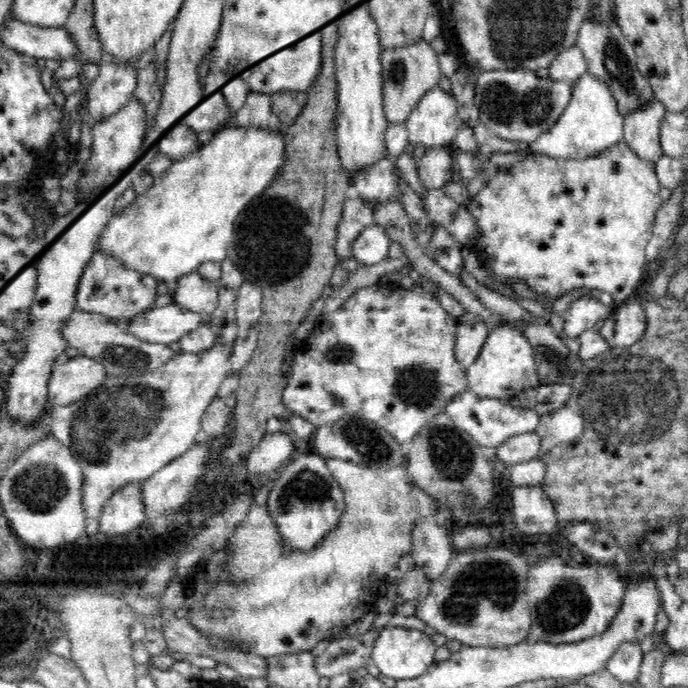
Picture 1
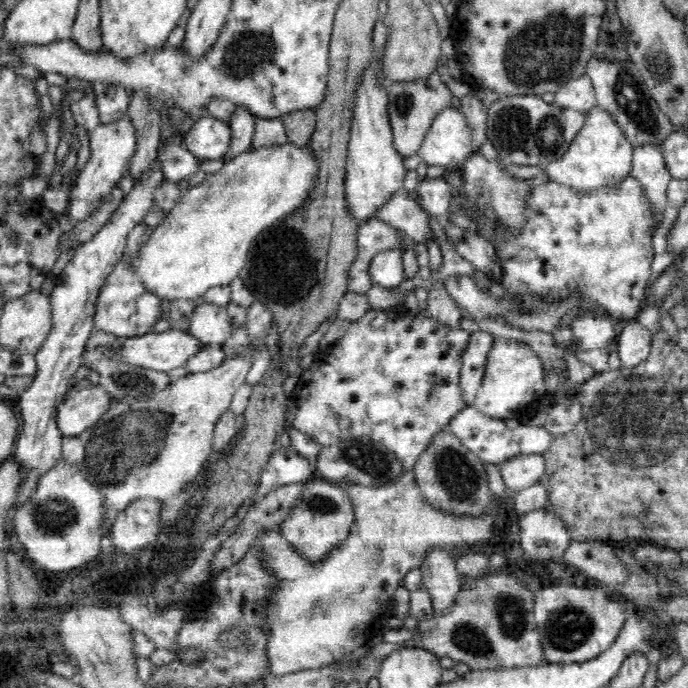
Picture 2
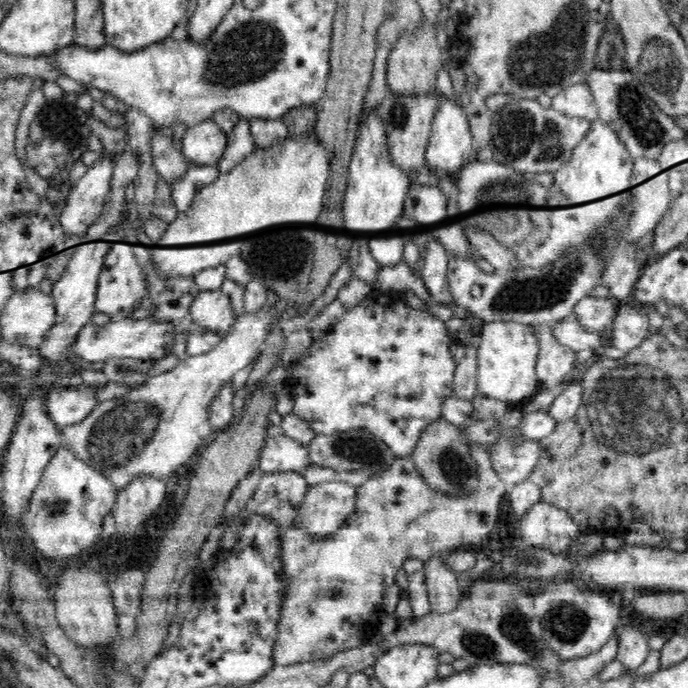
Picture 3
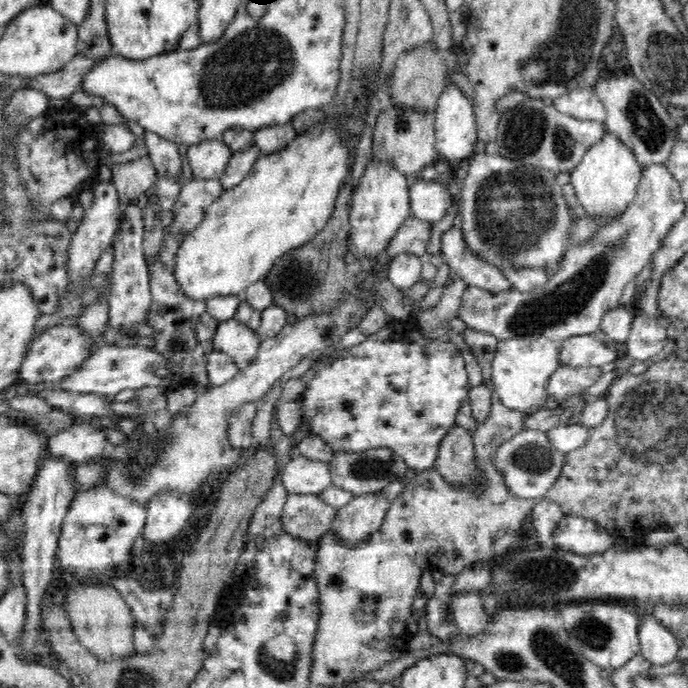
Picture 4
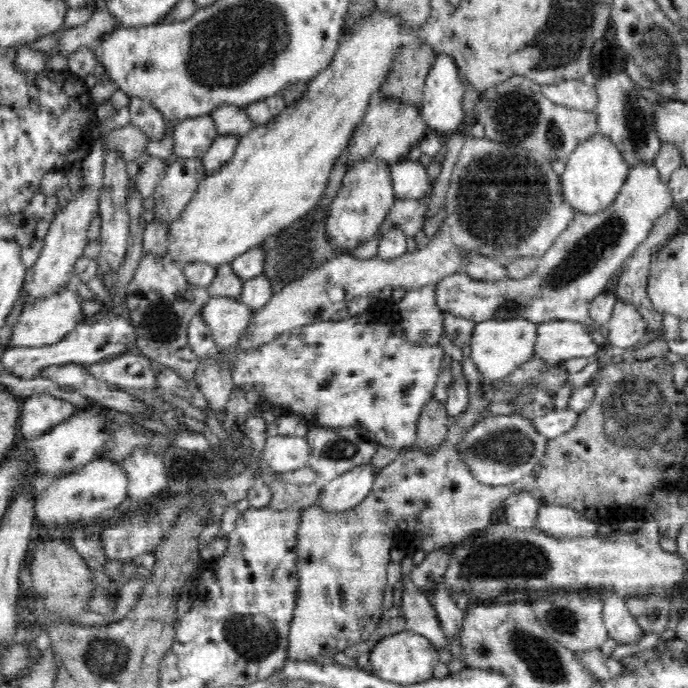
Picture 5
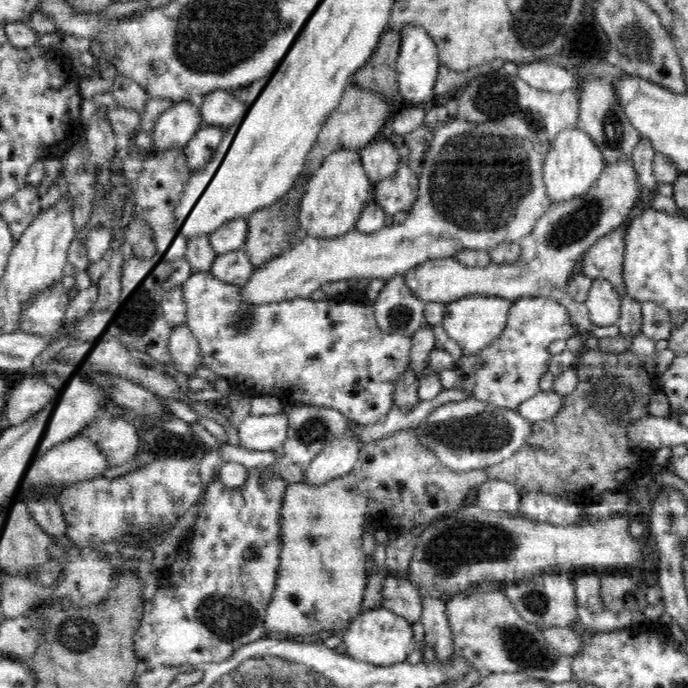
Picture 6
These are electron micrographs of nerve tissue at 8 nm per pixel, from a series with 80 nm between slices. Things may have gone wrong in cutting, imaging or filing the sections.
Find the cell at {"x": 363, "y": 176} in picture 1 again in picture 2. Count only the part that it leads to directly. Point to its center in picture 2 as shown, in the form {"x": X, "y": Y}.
{"x": 403, "y": 213}

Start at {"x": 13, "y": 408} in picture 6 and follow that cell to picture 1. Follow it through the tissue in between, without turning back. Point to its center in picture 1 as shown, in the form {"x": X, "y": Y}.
{"x": 75, "y": 380}

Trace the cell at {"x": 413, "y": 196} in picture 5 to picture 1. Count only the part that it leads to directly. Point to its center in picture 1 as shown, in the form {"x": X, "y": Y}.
{"x": 435, "y": 170}

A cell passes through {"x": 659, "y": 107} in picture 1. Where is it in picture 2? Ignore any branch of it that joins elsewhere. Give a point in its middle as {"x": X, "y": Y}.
{"x": 649, "y": 167}

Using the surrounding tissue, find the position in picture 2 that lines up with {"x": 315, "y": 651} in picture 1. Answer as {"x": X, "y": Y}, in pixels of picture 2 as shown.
{"x": 323, "y": 676}

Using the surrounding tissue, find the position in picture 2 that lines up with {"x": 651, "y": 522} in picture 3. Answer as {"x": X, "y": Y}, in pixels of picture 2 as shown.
{"x": 652, "y": 528}

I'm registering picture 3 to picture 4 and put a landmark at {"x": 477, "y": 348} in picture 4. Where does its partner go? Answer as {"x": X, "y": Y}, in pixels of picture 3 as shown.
{"x": 458, "y": 326}

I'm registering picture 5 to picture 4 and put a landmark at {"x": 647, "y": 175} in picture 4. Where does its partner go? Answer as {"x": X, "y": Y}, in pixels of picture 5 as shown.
{"x": 636, "y": 168}

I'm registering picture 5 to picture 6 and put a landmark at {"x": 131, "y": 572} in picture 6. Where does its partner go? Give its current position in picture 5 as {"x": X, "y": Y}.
{"x": 159, "y": 591}

